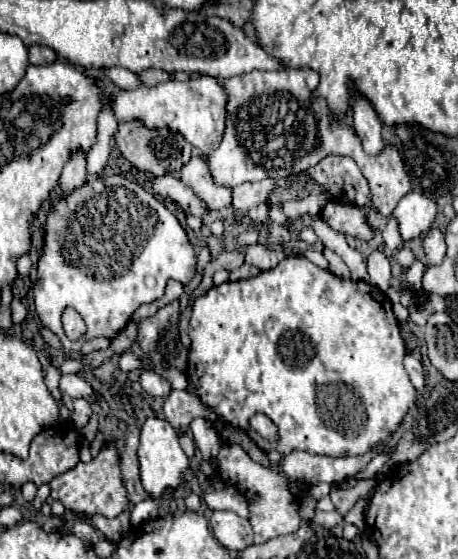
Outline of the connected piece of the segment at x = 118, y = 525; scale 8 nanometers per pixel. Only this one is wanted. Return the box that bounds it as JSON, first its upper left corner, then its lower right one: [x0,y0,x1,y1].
[77,510,131,542]

